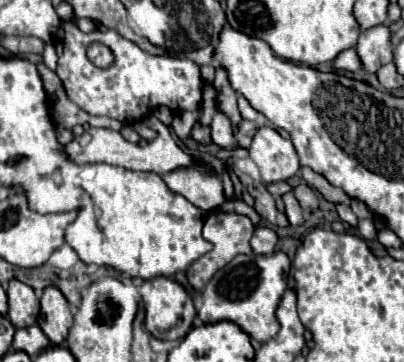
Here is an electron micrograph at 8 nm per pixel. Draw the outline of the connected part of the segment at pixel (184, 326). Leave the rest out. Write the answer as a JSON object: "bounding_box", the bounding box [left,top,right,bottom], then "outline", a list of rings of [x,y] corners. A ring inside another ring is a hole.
{"bounding_box":[146,277,196,341],"outline":[[[156,277],[146,283],[146,329],[158,337],[176,341],[186,337],[196,319],[196,307],[188,291],[174,279]]]}

